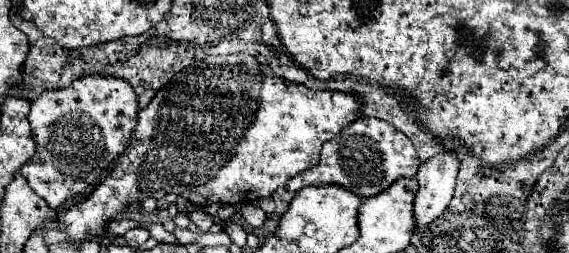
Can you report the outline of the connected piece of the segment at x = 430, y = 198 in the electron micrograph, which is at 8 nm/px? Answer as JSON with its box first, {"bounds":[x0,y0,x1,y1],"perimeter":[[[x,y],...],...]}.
{"bounds":[415,150,461,228],"perimeter":[[[449,150],[425,160],[419,166],[419,172],[415,176],[415,180],[419,182],[419,190],[415,196],[417,228],[433,222],[447,210],[453,198],[459,166],[461,164],[457,154]]]}

